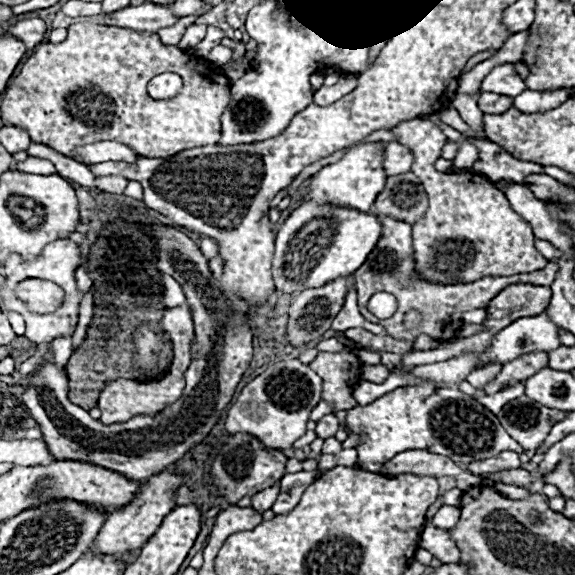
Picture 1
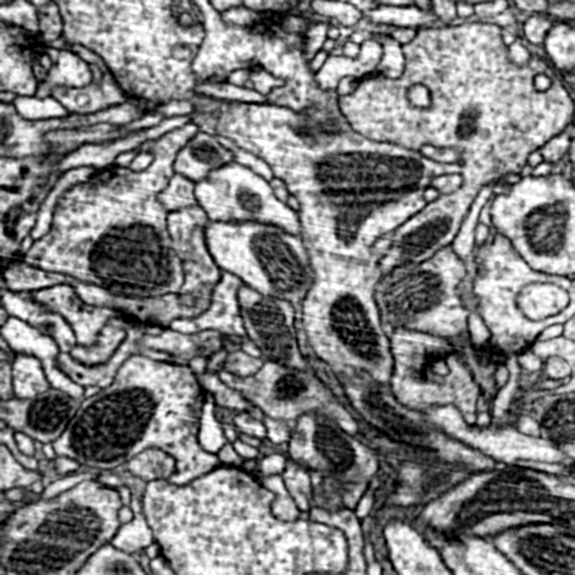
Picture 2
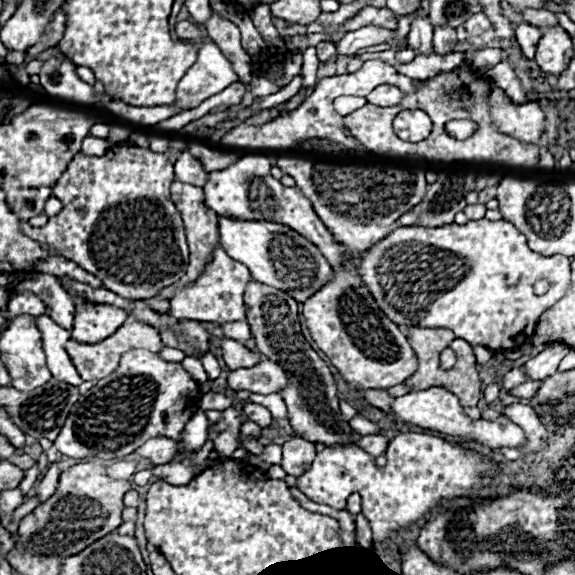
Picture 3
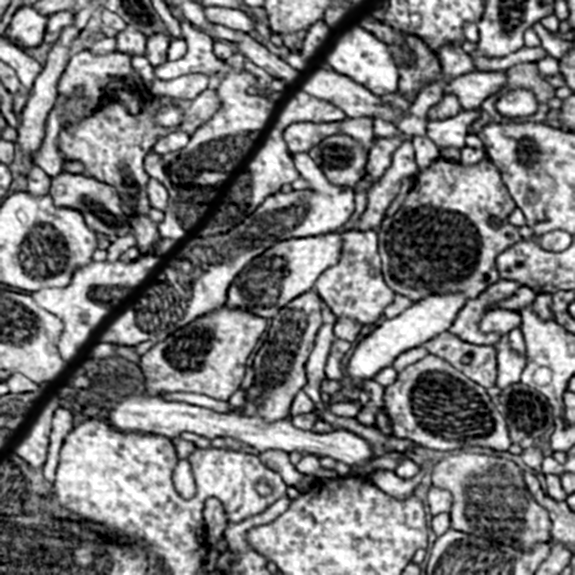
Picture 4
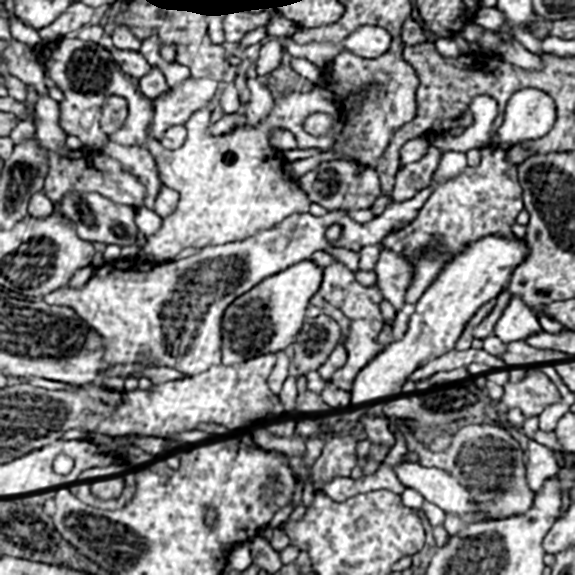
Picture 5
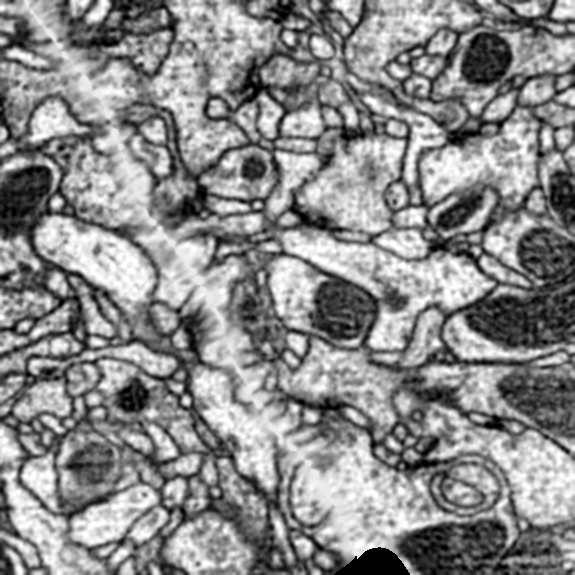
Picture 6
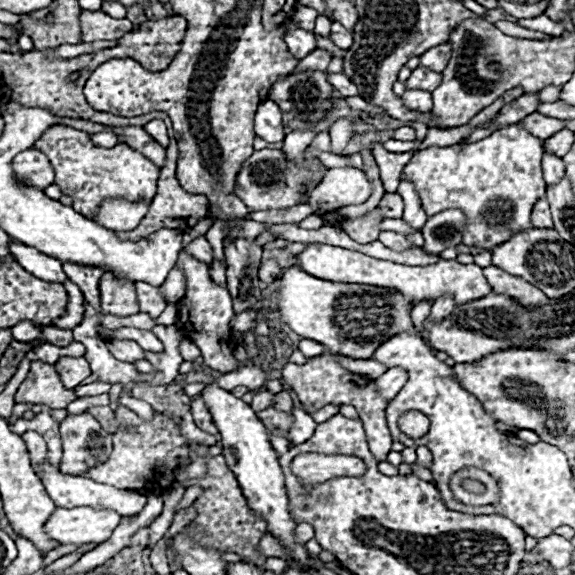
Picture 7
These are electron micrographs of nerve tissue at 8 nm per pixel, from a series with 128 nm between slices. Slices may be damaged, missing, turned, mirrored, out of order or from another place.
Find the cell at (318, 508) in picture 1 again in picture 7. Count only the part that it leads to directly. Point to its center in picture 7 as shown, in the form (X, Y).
(209, 573)

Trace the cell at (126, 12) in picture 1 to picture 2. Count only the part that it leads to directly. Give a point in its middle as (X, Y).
(398, 16)

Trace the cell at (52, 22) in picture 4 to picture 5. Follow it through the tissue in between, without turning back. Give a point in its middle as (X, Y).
(75, 17)

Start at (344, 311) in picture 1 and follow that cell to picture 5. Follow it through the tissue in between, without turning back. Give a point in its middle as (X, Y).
(339, 287)

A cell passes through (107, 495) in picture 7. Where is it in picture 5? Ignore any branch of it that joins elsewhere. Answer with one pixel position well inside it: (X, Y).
(541, 464)

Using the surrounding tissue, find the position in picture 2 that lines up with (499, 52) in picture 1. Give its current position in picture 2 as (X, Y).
(75, 52)

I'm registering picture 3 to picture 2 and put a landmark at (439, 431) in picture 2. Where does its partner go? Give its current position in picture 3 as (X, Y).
(441, 421)

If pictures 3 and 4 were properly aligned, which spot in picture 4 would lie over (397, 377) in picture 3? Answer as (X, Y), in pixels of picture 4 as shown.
(169, 382)

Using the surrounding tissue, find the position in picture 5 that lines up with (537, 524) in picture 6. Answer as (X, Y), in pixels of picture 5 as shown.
(32, 520)

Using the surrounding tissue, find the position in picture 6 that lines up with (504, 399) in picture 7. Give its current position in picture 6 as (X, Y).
(501, 394)

